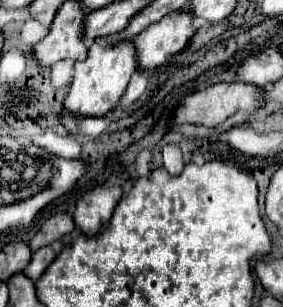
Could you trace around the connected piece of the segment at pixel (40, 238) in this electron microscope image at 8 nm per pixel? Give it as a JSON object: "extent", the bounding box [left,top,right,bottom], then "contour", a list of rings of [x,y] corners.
{"extent":[29,213,75,251],"contour":[[[55,213],[41,225],[41,229],[29,241],[29,247],[31,247],[31,251],[37,251],[37,249],[49,245],[51,241],[57,241],[61,235],[71,233],[73,229],[75,229],[75,221],[73,221],[71,213]]]}

